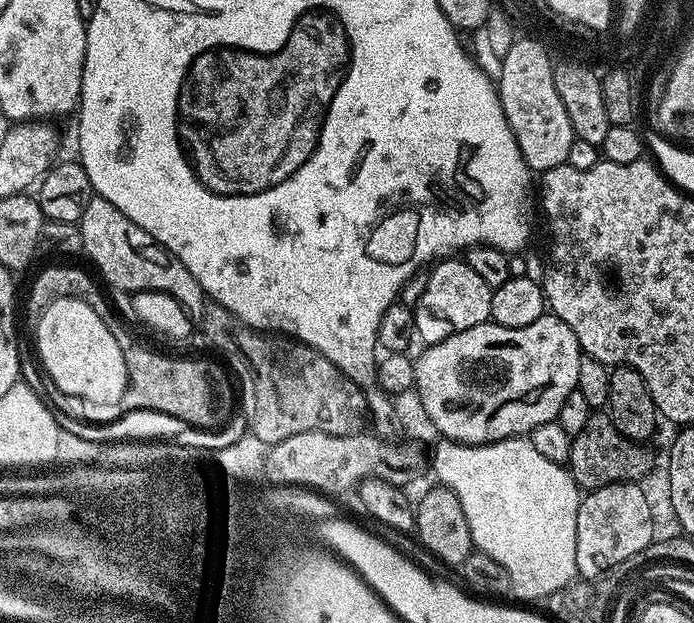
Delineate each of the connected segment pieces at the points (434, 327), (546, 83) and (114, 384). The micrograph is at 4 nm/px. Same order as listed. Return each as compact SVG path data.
M446 258L432 270L413 315L417 337L421 337L425 345L437 344L456 332L487 323L491 319L492 289L468 266L467 261Z
M516 38L504 60L500 61L498 71L498 91L508 125L518 142L522 158L536 174L567 164L574 139L566 106L562 106L562 98L558 98L554 86L553 67L553 57L543 50L541 41Z
M74 296L56 300L34 325L34 332L39 363L58 390L96 404L114 404L122 398L128 380L122 350L118 350L106 323L86 302Z

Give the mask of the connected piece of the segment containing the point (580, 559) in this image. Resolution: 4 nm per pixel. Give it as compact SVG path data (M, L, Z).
M617 482L593 488L581 499L576 523L576 570L580 580L596 579L601 570L610 570L630 558L649 551L652 538L652 504L636 482Z

